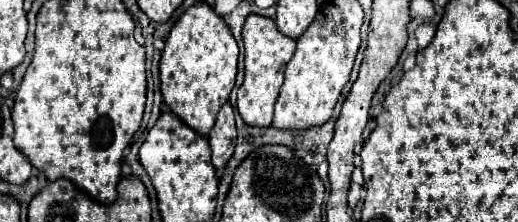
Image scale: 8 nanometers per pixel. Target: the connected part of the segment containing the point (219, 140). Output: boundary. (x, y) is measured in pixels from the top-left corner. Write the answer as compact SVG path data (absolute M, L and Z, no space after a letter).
M226 103L220 109L220 113L216 117L216 125L208 135L208 141L212 147L212 163L220 171L230 161L232 151L234 151L234 141L236 141L236 125L234 125L234 115L232 115L230 103Z

